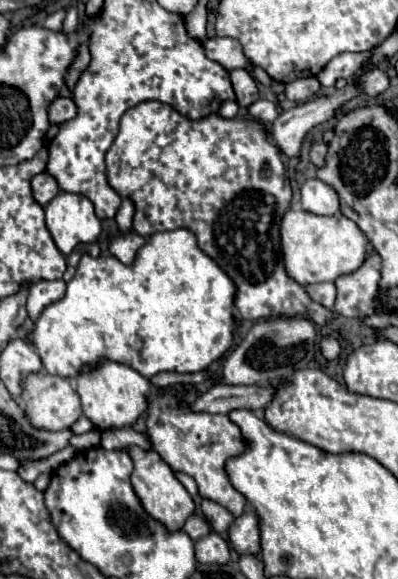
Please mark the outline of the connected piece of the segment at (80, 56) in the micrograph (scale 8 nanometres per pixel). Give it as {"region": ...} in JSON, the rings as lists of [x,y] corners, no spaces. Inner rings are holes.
{"region":[[[81,44],[79,50],[77,50],[77,58],[75,58],[75,62],[71,64],[69,78],[67,78],[67,86],[69,86],[71,90],[75,88],[75,82],[77,82],[79,74],[89,66],[89,60],[91,60],[91,56],[89,56],[89,48],[87,48],[87,44]]]}

